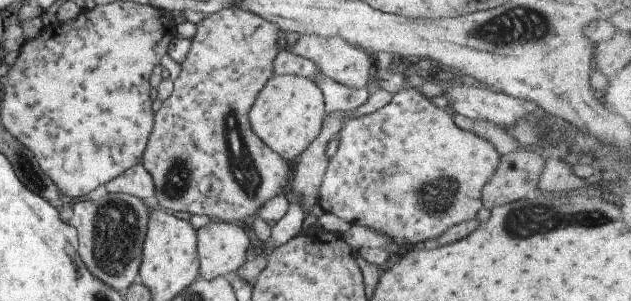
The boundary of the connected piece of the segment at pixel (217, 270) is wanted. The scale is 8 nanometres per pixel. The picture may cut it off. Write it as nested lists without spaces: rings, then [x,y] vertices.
[[[211,220],[197,231],[198,274],[203,279],[212,280],[216,277],[227,277],[234,274],[237,268],[246,262],[246,250],[250,242],[246,230],[231,222]]]

